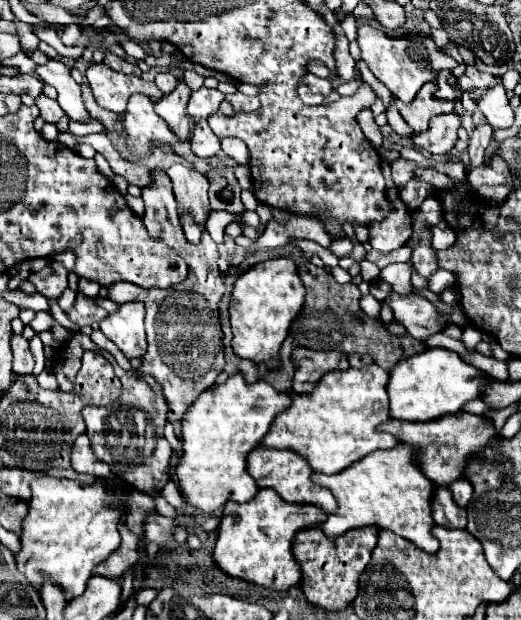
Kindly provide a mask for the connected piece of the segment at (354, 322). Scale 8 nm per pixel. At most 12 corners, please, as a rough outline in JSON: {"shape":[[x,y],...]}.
{"shape":[[286,247],[306,285],[290,327],[298,345],[368,353],[386,371],[426,351],[392,335],[340,285]]}

